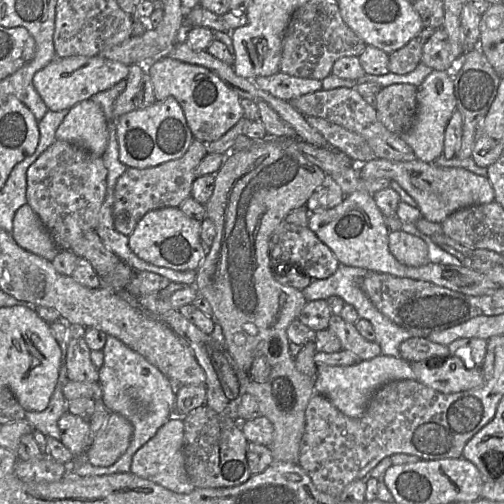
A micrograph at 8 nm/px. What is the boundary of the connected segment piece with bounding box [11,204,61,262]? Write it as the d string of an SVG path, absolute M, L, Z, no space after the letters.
M24 204L13 217L12 236L23 249L39 255L50 262L61 250L54 243L49 231L33 209Z

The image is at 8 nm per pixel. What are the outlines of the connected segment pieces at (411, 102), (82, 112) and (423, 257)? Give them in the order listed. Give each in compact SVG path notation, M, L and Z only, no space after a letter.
M394 84L382 88L375 96L378 120L397 135L409 131L416 118L418 88L411 84Z
M86 99L68 109L55 138L102 157L108 142L108 125L101 107Z
M403 231L390 232L389 250L406 266L420 267L429 263L427 244L421 238Z

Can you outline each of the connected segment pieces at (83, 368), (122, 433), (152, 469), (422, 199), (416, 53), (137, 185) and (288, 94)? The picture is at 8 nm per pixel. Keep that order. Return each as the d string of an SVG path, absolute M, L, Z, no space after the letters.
M73 324L67 327L67 379L75 382L98 382L99 369L90 358L91 350L85 342L86 328Z
M111 413L84 454L97 467L113 465L128 449L133 434L132 424L122 415Z
M171 417L149 441L135 452L130 473L179 494L188 494L196 489L185 468L183 453L184 424L182 420L183 417Z
M377 159L360 165L363 183L386 178L396 181L418 203L422 217L434 223L442 223L455 211L495 200L493 187L487 177L474 174L463 168L447 168L419 160L395 162Z
M423 28L402 48L389 54L389 72L405 75L413 70L421 62L424 44L437 29Z
M194 139L186 153L177 160L143 169L128 167L118 178L114 190L112 210L114 228L123 235L129 236L147 212L160 208L179 207L191 196L192 185L196 179L195 170L206 154L206 145Z
M281 71L271 76L260 76L255 83L276 98L291 101L308 93L322 90L322 81L290 76Z

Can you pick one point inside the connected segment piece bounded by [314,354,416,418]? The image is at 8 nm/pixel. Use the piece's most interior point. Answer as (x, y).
(349, 388)

